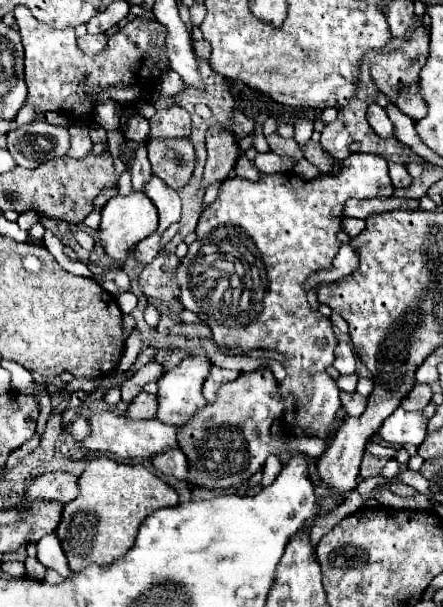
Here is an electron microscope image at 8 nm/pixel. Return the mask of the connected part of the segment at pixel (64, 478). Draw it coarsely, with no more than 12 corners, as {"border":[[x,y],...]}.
{"border":[[46,472],[26,490],[30,498],[70,502],[78,478]]}

